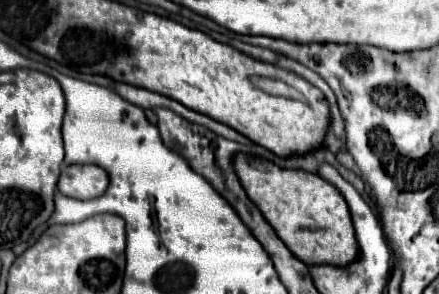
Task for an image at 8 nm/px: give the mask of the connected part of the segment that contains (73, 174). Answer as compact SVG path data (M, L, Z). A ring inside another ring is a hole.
M94 164L62 166L58 190L78 200L90 200L104 194L108 188L108 174Z

